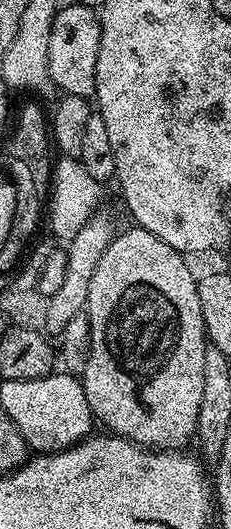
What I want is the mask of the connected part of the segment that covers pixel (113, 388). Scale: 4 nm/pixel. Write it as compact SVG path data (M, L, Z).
M129 227L129 232L113 235L106 254L102 254L102 262L98 262L98 270L94 270L94 278L90 278L88 287L88 322L90 324L90 358L84 367L82 383L86 402L90 406L93 417L105 424L109 433L118 435L124 440L130 440L141 448L153 450L180 450L184 443L190 441L196 435L196 419L201 409L202 401L202 368L203 354L209 343L204 335L204 323L202 322L202 305L198 303L198 290L196 289L197 277L192 276L188 269L185 257L178 250L166 246L162 238L154 238L144 228Z

